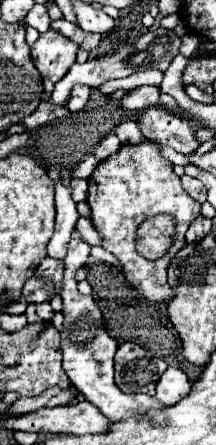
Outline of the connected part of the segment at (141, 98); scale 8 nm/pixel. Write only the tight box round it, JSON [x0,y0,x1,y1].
[121,85,159,111]

